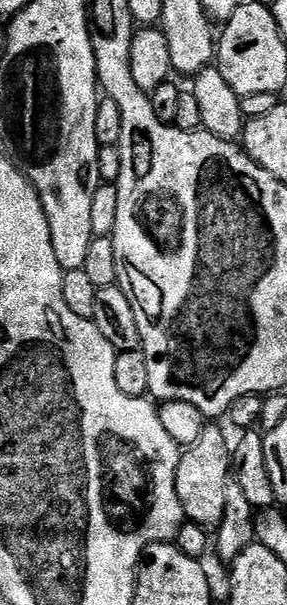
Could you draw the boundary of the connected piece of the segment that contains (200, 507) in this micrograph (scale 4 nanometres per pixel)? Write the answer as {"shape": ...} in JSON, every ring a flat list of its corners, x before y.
{"shape":[[210,424,204,432,200,432,200,440,196,444,185,447,178,459,176,472,176,496,182,505,183,515,189,521,200,524,208,532,217,531,220,520,224,520,224,495,228,479,232,474,232,446,226,443,226,438,217,430,217,425]]}

